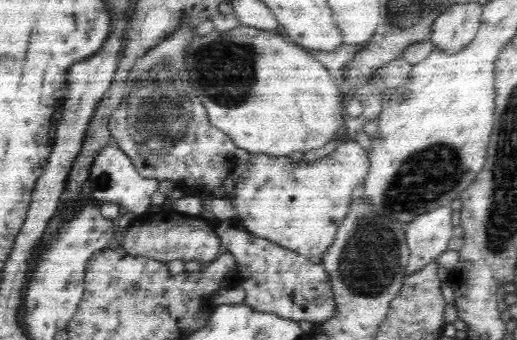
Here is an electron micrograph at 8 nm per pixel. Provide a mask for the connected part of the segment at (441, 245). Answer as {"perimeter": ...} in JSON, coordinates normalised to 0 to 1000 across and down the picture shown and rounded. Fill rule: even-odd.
{"perimeter":[[[872,600],[839,612],[834,624],[807,635],[785,656],[785,709],[793,729],[791,771],[783,785],[785,812],[822,788],[834,768],[865,738],[865,718],[876,697]]]}

